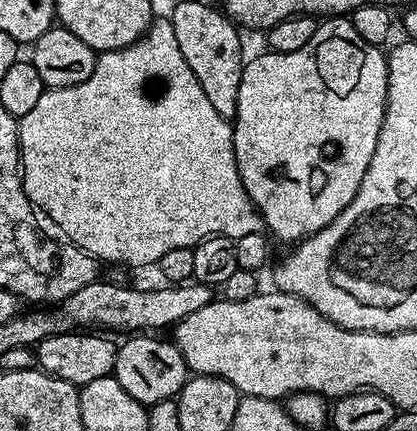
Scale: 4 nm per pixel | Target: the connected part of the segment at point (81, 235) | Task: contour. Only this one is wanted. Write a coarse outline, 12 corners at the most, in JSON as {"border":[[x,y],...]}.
{"border":[[158,17],[20,119],[25,195],[102,263],[263,223]]}

